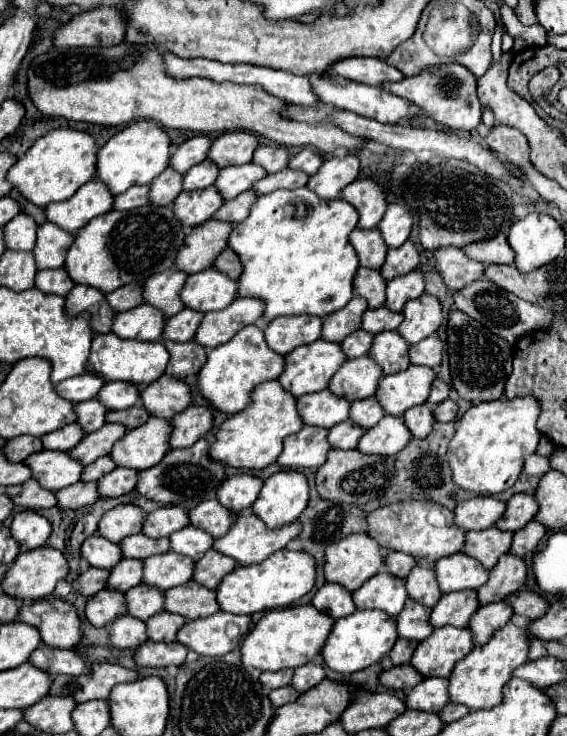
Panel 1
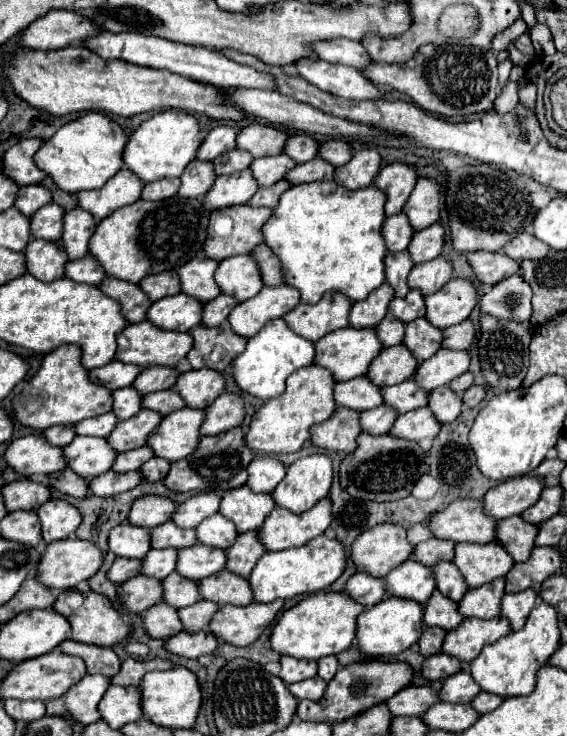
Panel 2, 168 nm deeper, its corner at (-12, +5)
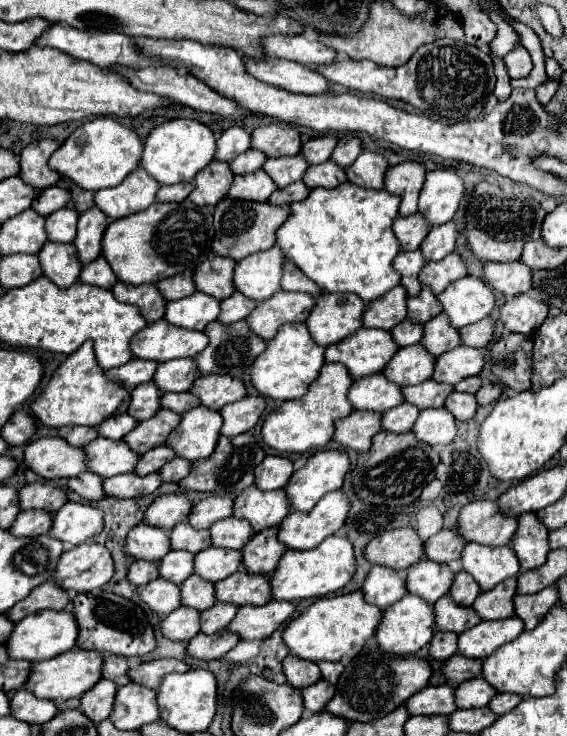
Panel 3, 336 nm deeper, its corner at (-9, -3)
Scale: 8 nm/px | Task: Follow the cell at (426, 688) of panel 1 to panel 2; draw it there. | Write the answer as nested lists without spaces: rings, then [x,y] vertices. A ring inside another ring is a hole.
[[[456,672],[444,680],[438,696],[442,702],[468,704],[478,692],[480,692],[480,688],[476,686],[476,682],[472,680],[472,676],[468,672]]]

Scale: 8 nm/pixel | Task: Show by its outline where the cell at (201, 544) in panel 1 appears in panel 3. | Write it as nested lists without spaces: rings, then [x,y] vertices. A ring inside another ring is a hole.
[[[229,516],[211,526],[211,542],[213,546],[219,546],[219,548],[241,550],[253,534],[255,532],[253,528],[249,528],[249,522],[235,516]]]

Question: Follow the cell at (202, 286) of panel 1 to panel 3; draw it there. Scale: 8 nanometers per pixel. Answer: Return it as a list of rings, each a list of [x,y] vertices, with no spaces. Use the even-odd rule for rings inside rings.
[[[273,246],[265,252],[255,252],[235,266],[235,288],[245,296],[261,302],[271,298],[281,288],[281,264],[285,254],[279,246]]]

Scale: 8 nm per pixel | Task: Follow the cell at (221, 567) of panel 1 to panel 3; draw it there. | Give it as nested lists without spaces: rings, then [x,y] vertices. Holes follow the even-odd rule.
[[[277,526],[265,528],[257,532],[241,550],[243,564],[249,572],[265,572],[271,574],[277,568],[277,560],[283,556],[287,548],[277,540]]]

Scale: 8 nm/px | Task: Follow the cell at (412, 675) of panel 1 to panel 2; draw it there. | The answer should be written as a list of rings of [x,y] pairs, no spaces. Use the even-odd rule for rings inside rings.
[[[438,652],[436,656],[428,656],[422,662],[422,678],[426,680],[444,680],[460,670],[460,660],[446,656],[444,652]]]

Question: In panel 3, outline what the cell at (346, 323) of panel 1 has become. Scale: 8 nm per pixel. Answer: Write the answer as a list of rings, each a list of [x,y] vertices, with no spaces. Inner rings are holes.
[[[397,286],[389,290],[381,300],[373,300],[365,314],[363,314],[363,326],[365,328],[385,328],[391,330],[399,322],[407,318],[407,290],[403,286]]]

